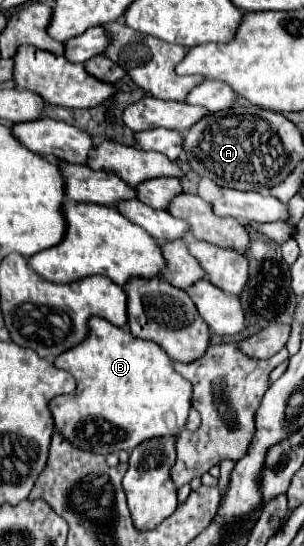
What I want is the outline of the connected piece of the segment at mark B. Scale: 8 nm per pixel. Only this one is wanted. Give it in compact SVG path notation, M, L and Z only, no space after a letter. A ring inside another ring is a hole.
M91 317L87 337L79 345L55 357L53 363L59 369L71 371L77 383L77 389L73 393L57 395L49 401L55 431L59 431L63 439L71 441L71 445L75 445L77 449L99 455L133 451L145 439L165 435L177 437L179 431L185 427L187 413L191 409L191 383L175 373L171 359L159 345L131 337L127 327L111 325L107 319L101 317Z

